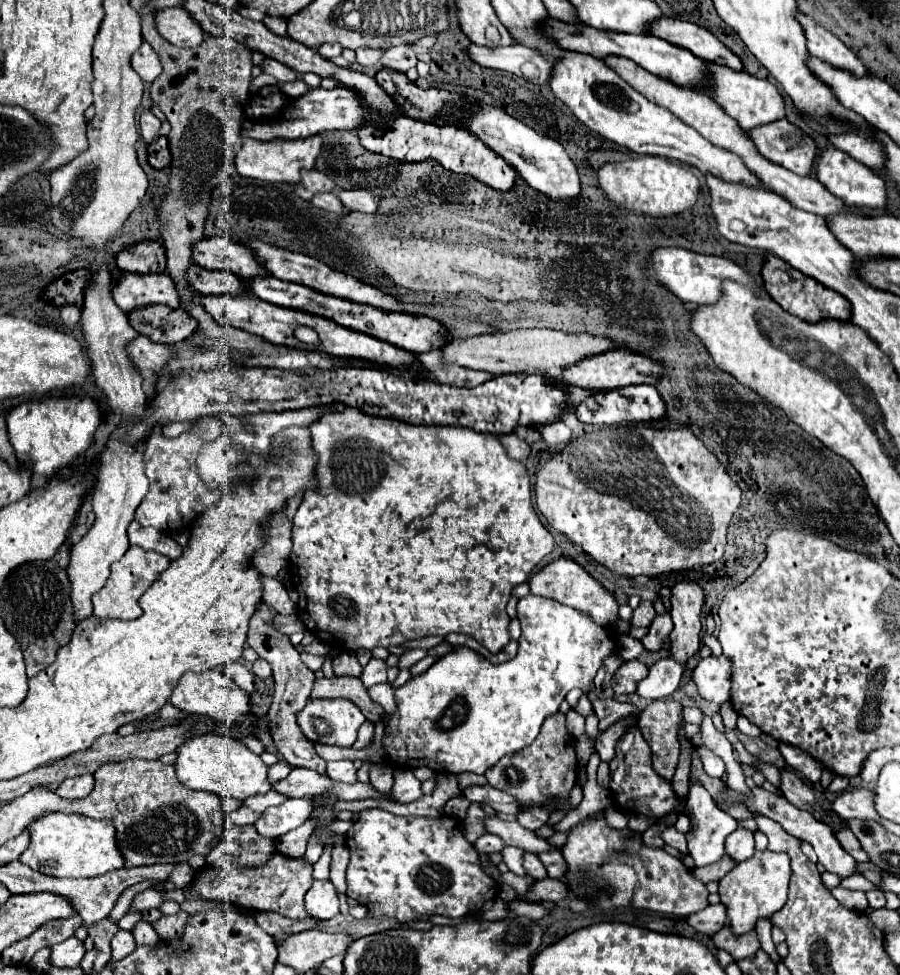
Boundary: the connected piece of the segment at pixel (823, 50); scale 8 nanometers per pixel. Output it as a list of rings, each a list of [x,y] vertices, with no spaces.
[[[797,11],[797,17],[799,17],[799,23],[805,29],[807,51],[813,57],[829,61],[831,65],[837,65],[839,69],[847,69],[847,71],[857,73],[857,75],[867,73],[867,69],[857,59],[857,55],[847,45],[843,45],[833,33],[829,33],[827,29],[823,29],[813,17],[807,17],[801,11]]]

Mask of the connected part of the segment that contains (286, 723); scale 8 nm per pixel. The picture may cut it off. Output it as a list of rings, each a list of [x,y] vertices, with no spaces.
[[[261,603],[257,613],[253,615],[251,623],[249,623],[249,635],[247,635],[247,645],[253,647],[261,659],[269,661],[271,669],[273,669],[273,679],[275,679],[275,691],[273,691],[273,699],[271,699],[271,707],[267,711],[267,721],[271,725],[269,735],[275,741],[275,749],[277,753],[281,753],[281,757],[291,765],[291,767],[305,767],[305,769],[313,769],[317,773],[325,775],[325,761],[315,753],[313,743],[309,743],[303,737],[303,731],[297,725],[297,713],[303,709],[303,705],[309,699],[309,693],[313,689],[313,681],[315,675],[313,671],[309,671],[305,667],[305,663],[301,661],[299,653],[295,651],[295,647],[291,645],[289,637],[279,633],[277,629],[273,629],[271,621],[273,621],[275,609],[271,609],[269,605]]]

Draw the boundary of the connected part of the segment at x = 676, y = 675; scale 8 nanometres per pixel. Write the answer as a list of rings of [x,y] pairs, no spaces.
[[[659,659],[655,665],[649,667],[649,675],[639,681],[637,695],[643,699],[665,699],[673,695],[679,687],[683,675],[683,665],[679,665],[675,659]]]

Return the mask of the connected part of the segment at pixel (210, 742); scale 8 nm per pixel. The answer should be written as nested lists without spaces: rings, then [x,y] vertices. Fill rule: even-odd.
[[[219,733],[201,735],[185,741],[185,745],[177,749],[175,769],[179,781],[189,789],[215,793],[219,797],[245,801],[247,797],[263,795],[271,789],[271,783],[267,781],[267,765],[261,761],[261,757],[249,751],[241,741]]]

